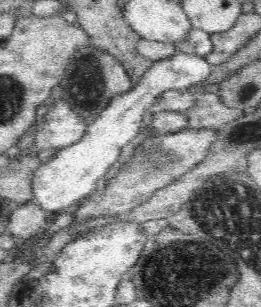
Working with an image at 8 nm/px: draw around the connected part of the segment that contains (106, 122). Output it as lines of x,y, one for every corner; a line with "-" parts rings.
176,51
171,58
154,62
138,85
132,86
127,93
116,95
107,104
108,107
92,119
80,141
57,150
49,161
41,164
34,173
34,181
31,184
34,202
46,212
56,214
82,199
85,200
96,191
98,180
116,163
122,147
128,145
140,133
140,122
146,111
156,108
157,100
165,91
191,88
210,77
213,71
214,67
210,66
204,57

